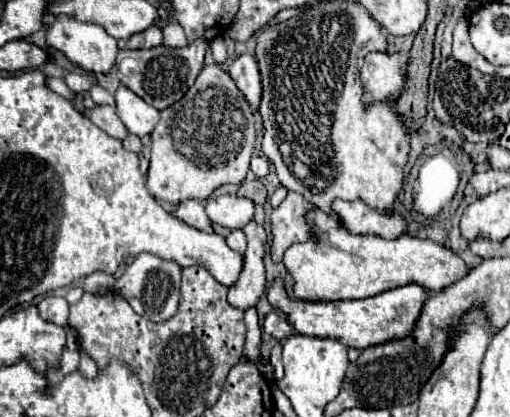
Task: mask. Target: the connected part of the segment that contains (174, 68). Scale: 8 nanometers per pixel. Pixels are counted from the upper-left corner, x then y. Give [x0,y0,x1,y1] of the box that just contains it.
[117,39,207,111]

